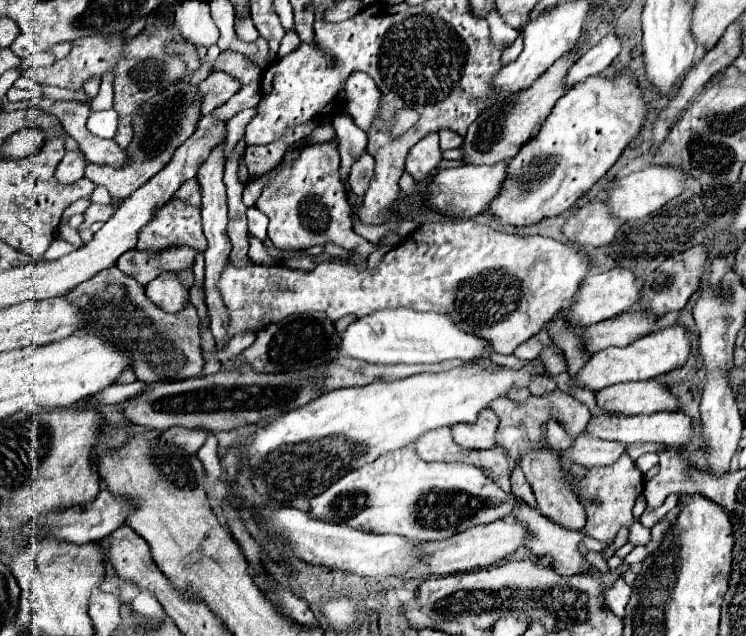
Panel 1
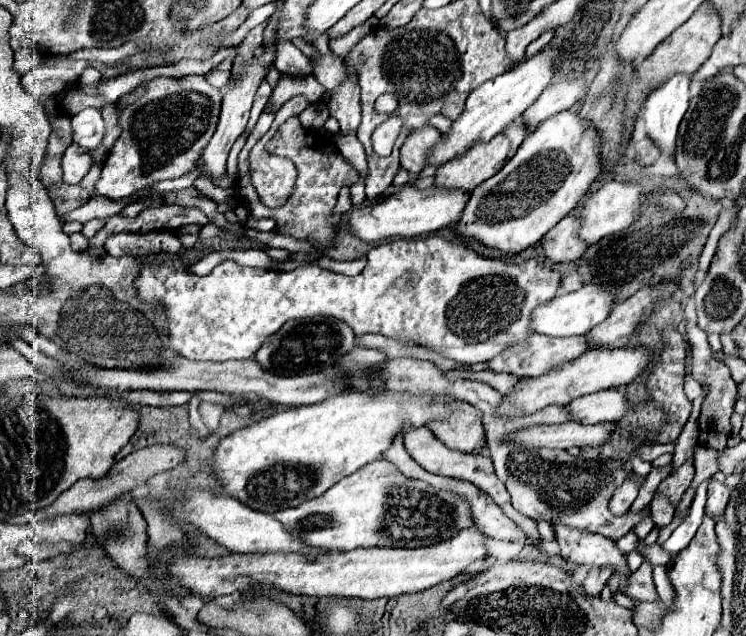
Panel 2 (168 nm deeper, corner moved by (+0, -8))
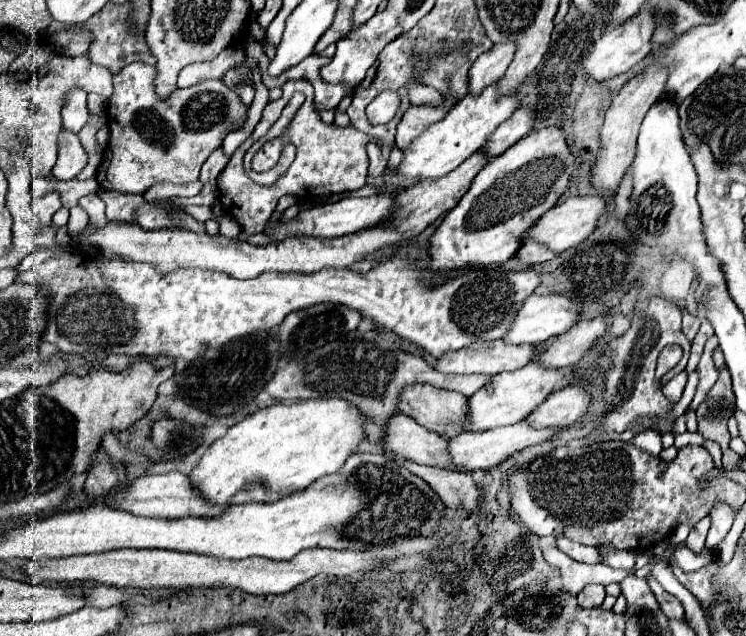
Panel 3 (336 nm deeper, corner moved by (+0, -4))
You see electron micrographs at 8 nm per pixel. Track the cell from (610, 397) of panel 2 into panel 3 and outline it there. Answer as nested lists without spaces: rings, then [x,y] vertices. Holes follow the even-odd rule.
[[[571,385],[563,391],[555,391],[527,421],[533,427],[569,427],[587,413],[589,405],[591,393],[583,385]]]

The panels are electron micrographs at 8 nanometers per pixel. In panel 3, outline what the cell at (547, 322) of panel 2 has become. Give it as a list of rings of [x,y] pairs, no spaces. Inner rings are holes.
[[[531,295],[525,299],[523,309],[515,317],[515,327],[503,337],[505,343],[543,343],[549,337],[567,333],[581,317],[581,307],[567,295]]]

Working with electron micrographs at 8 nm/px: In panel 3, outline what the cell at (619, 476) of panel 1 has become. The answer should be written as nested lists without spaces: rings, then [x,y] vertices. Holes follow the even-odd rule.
[[[679,547],[679,551],[675,551],[675,555],[673,555],[673,563],[677,567],[681,567],[683,571],[697,571],[697,569],[709,565],[711,561],[713,561],[711,551],[703,551],[703,555],[695,555],[687,547]]]

